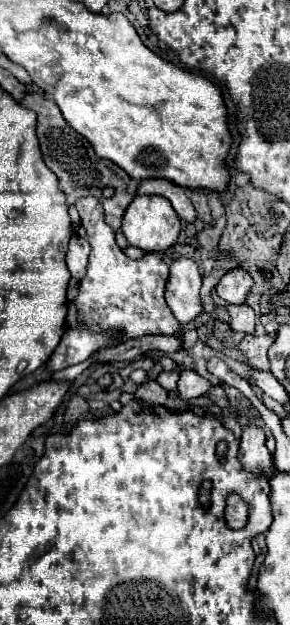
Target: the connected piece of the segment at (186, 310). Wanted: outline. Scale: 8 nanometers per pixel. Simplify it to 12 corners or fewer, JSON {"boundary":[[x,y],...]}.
{"boundary":[[176,258],[166,302],[180,324],[204,312],[194,260]]}

